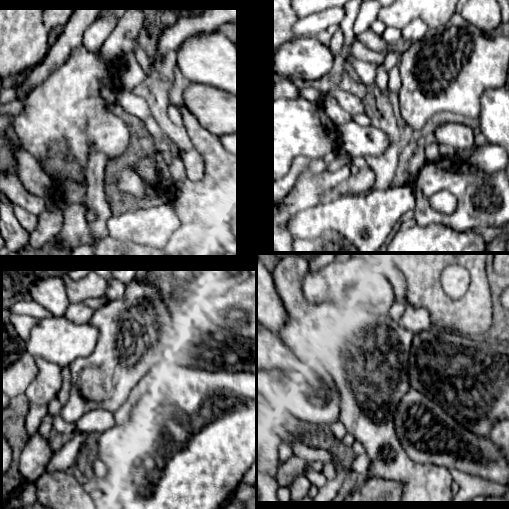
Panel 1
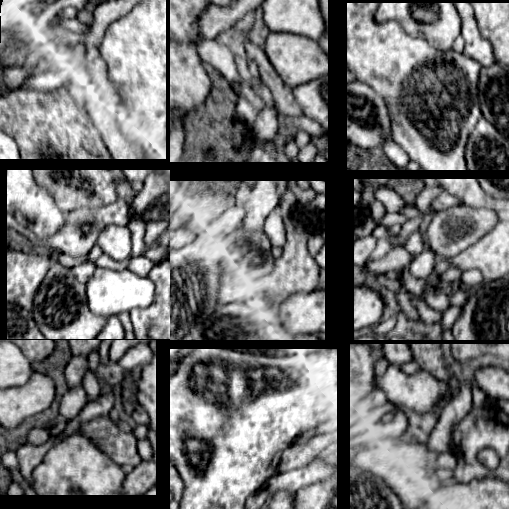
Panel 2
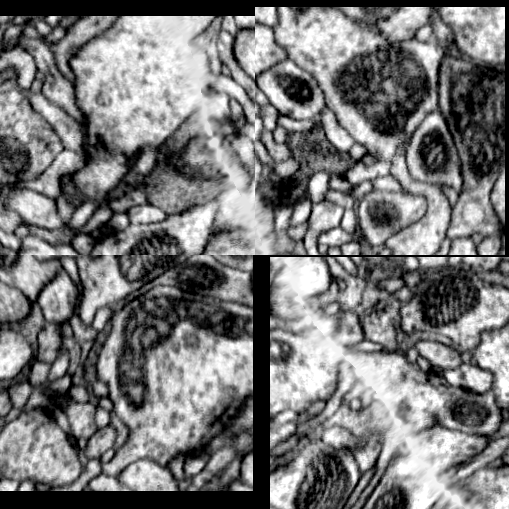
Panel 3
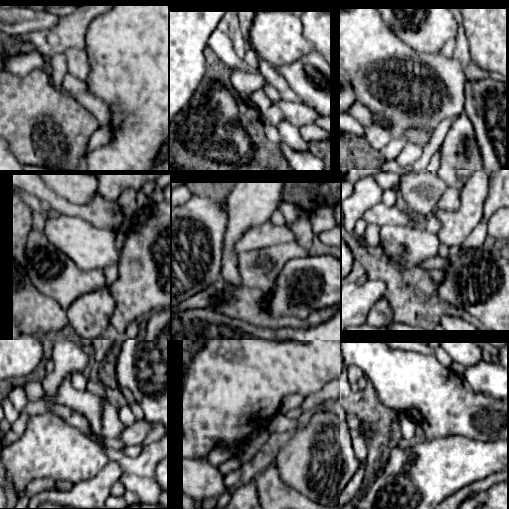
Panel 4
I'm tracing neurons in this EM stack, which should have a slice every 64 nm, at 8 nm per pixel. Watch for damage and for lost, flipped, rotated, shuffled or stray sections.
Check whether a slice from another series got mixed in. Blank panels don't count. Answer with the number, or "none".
none

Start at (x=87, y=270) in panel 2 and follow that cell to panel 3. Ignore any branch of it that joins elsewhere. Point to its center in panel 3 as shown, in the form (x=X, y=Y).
(x=11, y=241)

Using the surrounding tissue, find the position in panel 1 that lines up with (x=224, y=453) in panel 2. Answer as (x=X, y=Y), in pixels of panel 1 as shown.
(x=172, y=471)

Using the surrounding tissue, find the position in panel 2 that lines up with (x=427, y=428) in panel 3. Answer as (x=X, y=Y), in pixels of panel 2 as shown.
(x=483, y=473)

